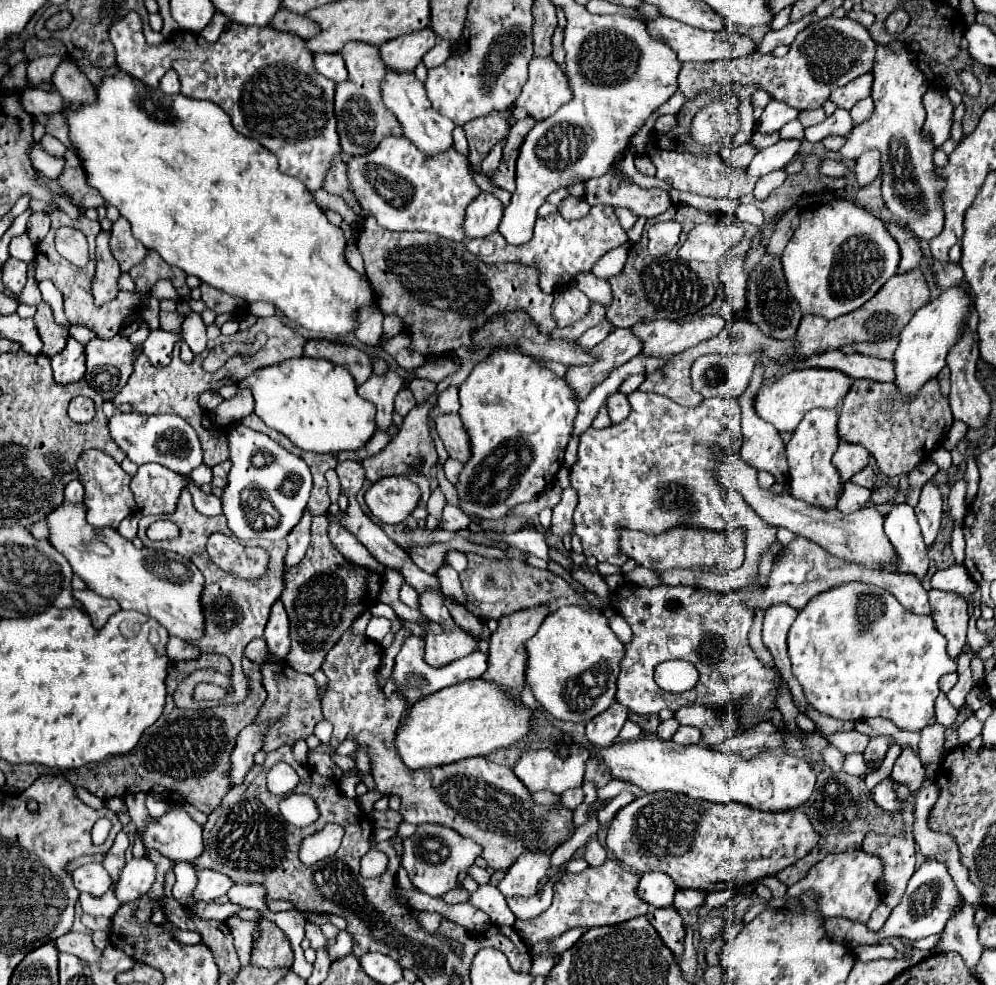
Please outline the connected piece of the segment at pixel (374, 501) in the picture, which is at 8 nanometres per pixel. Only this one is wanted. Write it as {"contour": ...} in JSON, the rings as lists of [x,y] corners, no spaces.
{"contour":[[[385,477],[371,485],[365,493],[365,501],[371,513],[381,523],[401,523],[417,507],[421,499],[421,489],[407,477]]]}

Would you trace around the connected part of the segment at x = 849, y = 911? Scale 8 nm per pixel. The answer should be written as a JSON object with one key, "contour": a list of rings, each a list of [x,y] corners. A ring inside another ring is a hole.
{"contour":[[[849,851],[849,853],[833,853],[827,855],[821,863],[817,863],[805,879],[797,881],[795,885],[787,887],[789,897],[797,897],[805,891],[813,891],[819,895],[819,911],[827,917],[845,917],[851,921],[867,923],[871,911],[881,903],[879,897],[879,877],[883,871],[883,863],[875,855],[867,855],[863,851]]]}

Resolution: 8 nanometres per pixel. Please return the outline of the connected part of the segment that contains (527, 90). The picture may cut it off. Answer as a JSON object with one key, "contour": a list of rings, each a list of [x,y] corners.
{"contour":[[[533,57],[529,65],[529,79],[515,105],[523,107],[535,121],[541,121],[569,101],[571,87],[553,57]]]}

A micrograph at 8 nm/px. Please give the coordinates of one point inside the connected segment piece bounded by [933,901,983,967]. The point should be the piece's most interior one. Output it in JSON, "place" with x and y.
{"place":[960,935]}

